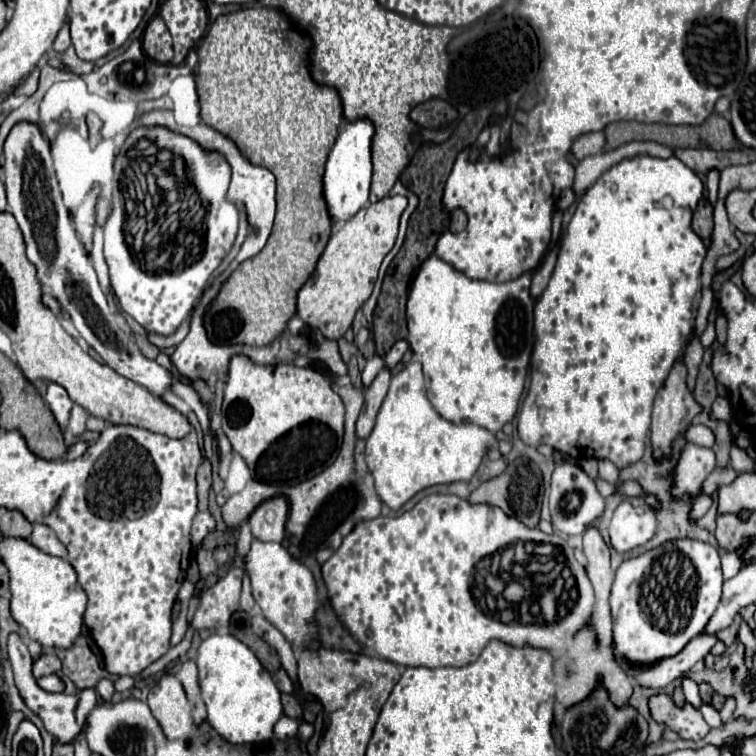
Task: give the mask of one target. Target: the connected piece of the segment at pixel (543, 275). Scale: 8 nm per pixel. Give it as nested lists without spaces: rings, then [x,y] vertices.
[[[554,248],[554,250],[546,256],[542,268],[532,276],[530,294],[532,294],[534,298],[538,298],[538,296],[542,294],[542,290],[548,286],[548,280],[550,280],[550,276],[552,276],[552,270],[554,270],[554,264],[556,264],[556,252],[558,252],[558,248]]]

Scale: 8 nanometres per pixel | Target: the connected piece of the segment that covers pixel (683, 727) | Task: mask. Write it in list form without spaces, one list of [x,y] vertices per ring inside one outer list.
[[[666,694],[650,698],[650,712],[656,722],[666,724],[684,740],[696,742],[704,738],[710,730],[710,726],[704,722],[702,714],[696,708],[692,708],[690,704],[686,704],[684,708],[676,708]]]

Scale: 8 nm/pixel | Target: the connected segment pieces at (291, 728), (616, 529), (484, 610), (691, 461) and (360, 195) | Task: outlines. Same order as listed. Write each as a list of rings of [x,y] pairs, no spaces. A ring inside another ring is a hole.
[[[284,716],[280,718],[280,722],[276,722],[276,730],[274,730],[274,736],[280,738],[280,740],[288,740],[288,738],[294,738],[298,734],[298,726],[302,724],[302,720],[298,718],[290,718],[290,716]]]
[[[618,506],[612,522],[610,522],[610,542],[612,548],[616,552],[630,552],[634,546],[642,544],[642,534],[638,532],[638,514],[636,516],[626,516],[630,512],[626,512],[624,508],[632,508],[632,506]]]
[[[442,494],[422,498],[410,512],[398,518],[378,516],[368,522],[358,522],[344,538],[338,552],[322,564],[322,576],[334,610],[362,646],[402,666],[466,666],[480,656],[490,640],[500,640],[516,648],[532,646],[560,652],[564,640],[588,622],[594,604],[594,590],[586,570],[576,562],[564,538],[558,534],[548,536],[538,528],[528,530],[522,522],[508,518],[502,510],[492,506],[472,506],[458,496]],[[518,542],[532,542],[534,546],[546,544],[546,556],[536,558],[536,564],[530,564],[534,568],[520,570],[518,582],[510,578],[492,592],[486,586],[486,572],[480,572],[480,564],[488,560],[486,550],[500,550],[500,554],[504,554]]]
[[[688,444],[676,466],[676,486],[672,492],[676,496],[682,496],[684,492],[690,496],[700,494],[700,486],[714,466],[714,452],[710,448]]]
[[[368,118],[346,122],[336,144],[328,154],[326,172],[324,172],[324,198],[328,202],[328,212],[332,222],[348,220],[368,200],[370,176],[372,176],[372,138],[374,138],[374,124]]]

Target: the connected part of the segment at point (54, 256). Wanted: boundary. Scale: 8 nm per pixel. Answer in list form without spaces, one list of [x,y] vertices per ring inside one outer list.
[[[20,122],[12,128],[4,144],[4,186],[8,194],[8,212],[16,218],[24,242],[26,242],[26,256],[36,266],[36,276],[42,286],[52,288],[54,298],[60,302],[62,310],[70,314],[72,324],[80,332],[80,338],[94,348],[100,358],[116,370],[120,376],[144,386],[148,392],[156,396],[164,396],[172,390],[172,374],[148,360],[140,354],[134,340],[118,330],[116,316],[112,314],[108,300],[100,288],[96,272],[88,262],[88,254],[84,244],[78,240],[72,216],[62,202],[62,194],[58,190],[58,182],[52,168],[50,156],[50,142],[40,134],[34,124]]]

